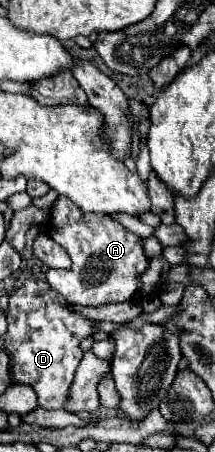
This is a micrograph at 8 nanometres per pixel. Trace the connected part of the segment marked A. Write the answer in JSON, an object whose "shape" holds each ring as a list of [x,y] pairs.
{"shape":[[[60,195],[50,209],[50,237],[68,251],[72,267],[50,269],[46,281],[72,305],[98,307],[106,303],[122,303],[138,293],[138,275],[148,269],[150,259],[144,255],[142,237],[124,229],[110,215],[84,213],[68,197]]]}

